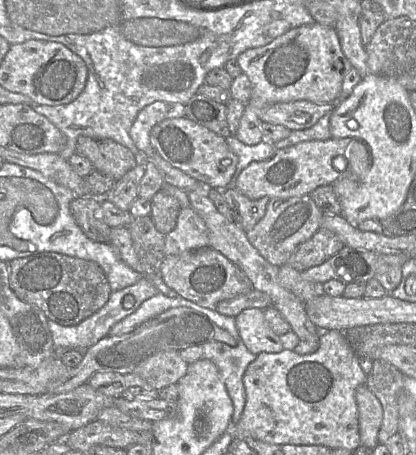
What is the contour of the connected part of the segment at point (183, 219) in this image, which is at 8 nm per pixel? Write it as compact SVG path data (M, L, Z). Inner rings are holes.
M190 206L181 208L172 231L165 235L166 256L209 246L209 230L204 220Z

